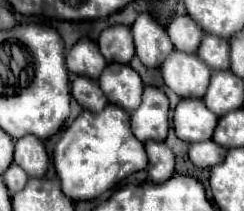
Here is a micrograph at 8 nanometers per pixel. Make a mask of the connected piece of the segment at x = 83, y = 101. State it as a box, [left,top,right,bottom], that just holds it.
[72,76,108,112]

